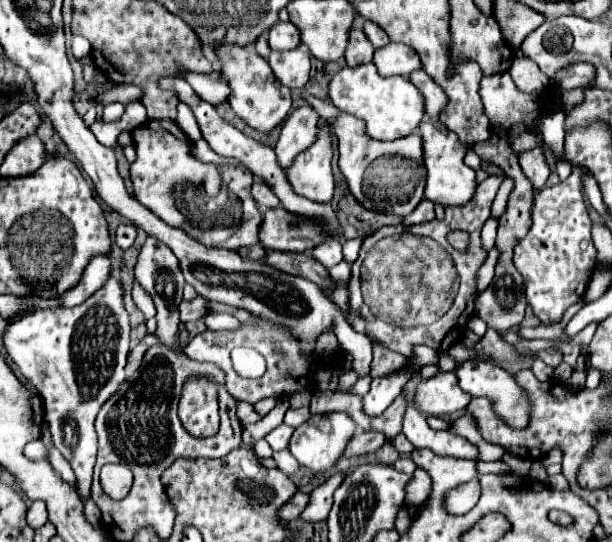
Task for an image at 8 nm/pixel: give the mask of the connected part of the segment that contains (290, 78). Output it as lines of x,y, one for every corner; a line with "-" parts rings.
299,49
285,53
273,51
269,57
269,65
275,77
289,89
301,89
309,79
309,55

